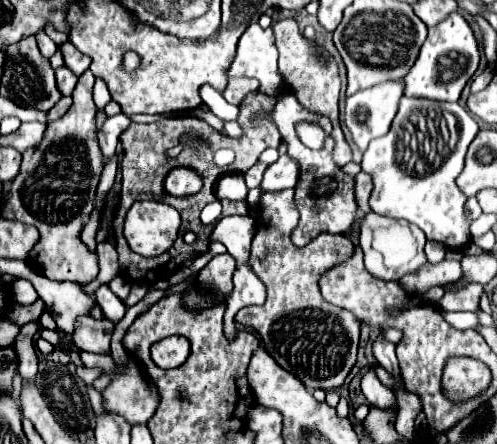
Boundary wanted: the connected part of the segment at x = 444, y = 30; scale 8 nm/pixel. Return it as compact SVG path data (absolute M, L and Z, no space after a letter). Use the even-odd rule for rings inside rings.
M453 12L443 24L429 30L429 36L417 56L417 62L405 76L405 96L457 102L465 84L471 80L479 66L479 46L469 22Z

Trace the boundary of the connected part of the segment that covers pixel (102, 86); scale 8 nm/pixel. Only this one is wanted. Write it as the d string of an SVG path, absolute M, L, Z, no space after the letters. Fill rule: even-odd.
M97 78L94 84L94 102L97 109L103 110L109 102L111 102L111 94L107 90L107 84L103 80Z

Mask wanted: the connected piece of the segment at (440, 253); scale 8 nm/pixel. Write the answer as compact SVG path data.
M426 242L425 244L425 254L431 262L441 262L445 258L447 248L439 242Z

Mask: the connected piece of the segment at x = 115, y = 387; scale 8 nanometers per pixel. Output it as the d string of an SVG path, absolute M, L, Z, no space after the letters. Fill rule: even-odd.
M81 352L81 360L87 368L101 368L102 374L111 376L112 382L109 390L104 390L102 396L105 396L105 408L111 412L119 412L123 418L131 420L131 424L145 424L155 408L157 408L157 390L155 386L147 380L147 376L143 376L143 370L139 368L139 364L131 358L124 366L118 366L111 352L107 354L91 354L91 352Z

